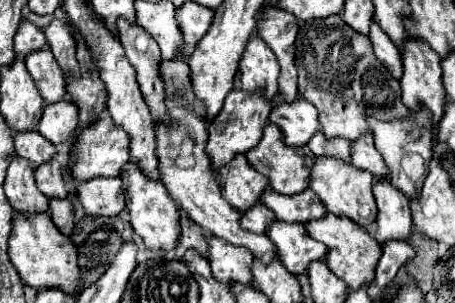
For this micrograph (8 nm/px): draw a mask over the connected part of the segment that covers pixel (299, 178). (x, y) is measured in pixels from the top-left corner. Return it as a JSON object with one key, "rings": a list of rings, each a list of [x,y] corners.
{"rings":[[[265,126],[265,134],[261,138],[261,142],[249,150],[249,154],[245,154],[245,158],[249,160],[249,164],[265,174],[269,178],[269,186],[271,190],[285,194],[285,196],[293,196],[299,194],[303,190],[309,188],[309,176],[311,176],[311,166],[309,166],[309,154],[303,148],[291,148],[285,144],[285,134],[275,126]]]}

